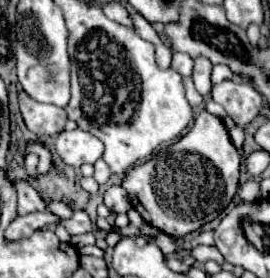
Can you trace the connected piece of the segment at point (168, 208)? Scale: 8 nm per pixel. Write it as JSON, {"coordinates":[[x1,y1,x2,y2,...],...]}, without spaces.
{"coordinates":[[202,110,196,116,194,126,186,136,182,136,168,150,156,154,146,164,130,168,122,186,128,190,134,208,140,212,140,216,144,218,146,224,150,224,170,236,182,238,182,236,202,228,206,222,212,222,230,204,230,200,234,198,234,192,238,188,238,172,240,172,240,154,234,148,234,144,230,142,228,130,224,128,220,118]]}

